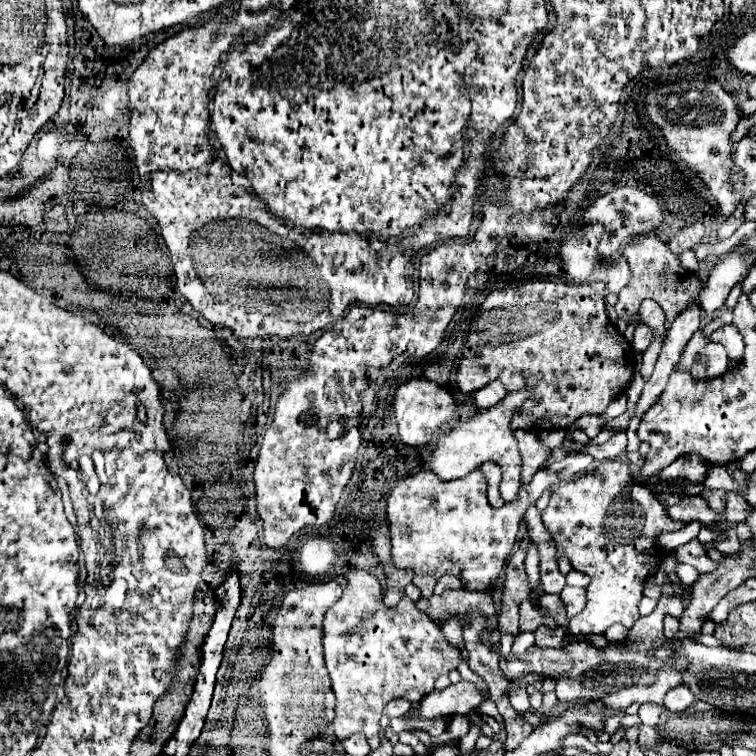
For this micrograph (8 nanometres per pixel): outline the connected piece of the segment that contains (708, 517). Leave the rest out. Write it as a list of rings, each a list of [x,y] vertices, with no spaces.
[[[691,496],[691,498],[685,498],[681,500],[679,504],[667,508],[669,516],[673,520],[685,520],[685,522],[691,522],[691,520],[699,520],[703,524],[711,522],[715,518],[715,514],[711,512],[711,508],[707,506],[707,502],[699,496]]]

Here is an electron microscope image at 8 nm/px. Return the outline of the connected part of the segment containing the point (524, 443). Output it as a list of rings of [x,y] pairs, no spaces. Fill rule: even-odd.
[[[517,430],[515,438],[519,444],[519,452],[523,456],[523,488],[527,488],[533,476],[543,468],[545,460],[551,456],[551,450],[545,444],[541,444],[537,436],[531,432]]]

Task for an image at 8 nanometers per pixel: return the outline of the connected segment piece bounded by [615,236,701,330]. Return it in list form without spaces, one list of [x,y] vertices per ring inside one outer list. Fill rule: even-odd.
[[[657,236],[641,238],[641,240],[635,240],[635,244],[627,244],[627,248],[623,250],[623,256],[627,258],[629,268],[631,268],[631,280],[619,292],[619,302],[615,306],[617,316],[631,322],[633,316],[639,316],[641,300],[651,298],[663,308],[663,312],[665,312],[665,330],[669,330],[671,322],[679,314],[683,314],[697,300],[697,294],[701,290],[701,280],[697,276],[695,276],[695,280],[687,280],[689,270],[683,268],[679,258]]]

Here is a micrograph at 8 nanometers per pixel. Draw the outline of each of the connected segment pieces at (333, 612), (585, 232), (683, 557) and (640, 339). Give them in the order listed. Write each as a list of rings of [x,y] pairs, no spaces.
[[[351,570],[345,580],[347,586],[343,596],[323,618],[325,664],[335,694],[333,728],[339,740],[345,740],[353,732],[363,732],[371,750],[375,750],[385,702],[391,698],[419,702],[425,694],[433,692],[439,674],[449,674],[459,666],[461,654],[443,638],[441,626],[435,626],[425,614],[411,612],[409,618],[413,620],[403,626],[403,616],[397,618],[397,614],[383,602],[373,602],[383,600],[381,584],[375,574]]]
[[[596,224],[587,228],[575,228],[567,234],[561,248],[561,258],[563,270],[573,282],[589,282],[595,264],[601,259],[597,246],[603,232],[604,226]]]
[[[697,538],[691,540],[689,544],[683,544],[683,546],[675,548],[675,550],[671,552],[677,559],[677,562],[681,562],[681,564],[691,564],[691,566],[695,566],[699,572],[711,572],[711,570],[717,570],[717,566],[719,566],[717,560],[711,560],[711,558],[707,556],[707,548],[705,548]]]
[[[637,318],[637,324],[635,324],[635,332],[633,332],[633,348],[637,352],[645,352],[645,348],[651,344],[653,340],[653,330],[641,322],[641,318]]]

